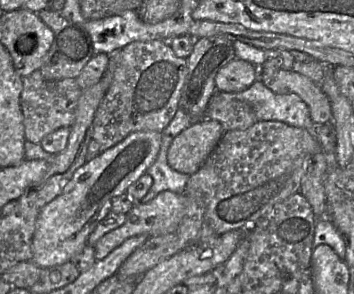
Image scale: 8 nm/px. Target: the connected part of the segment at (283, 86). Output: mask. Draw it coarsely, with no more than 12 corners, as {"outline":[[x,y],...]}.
{"outline":[[262,70],[258,78],[277,94],[294,93],[313,122],[332,121],[328,96],[294,70]]}

